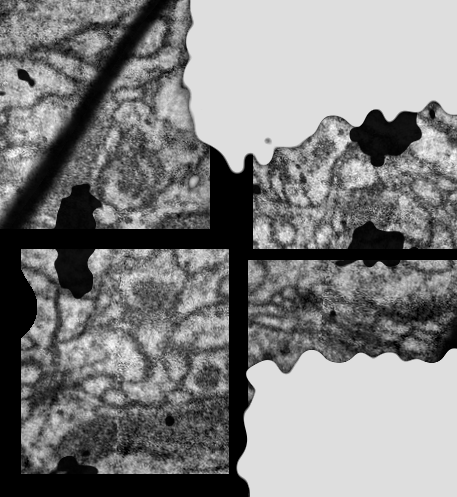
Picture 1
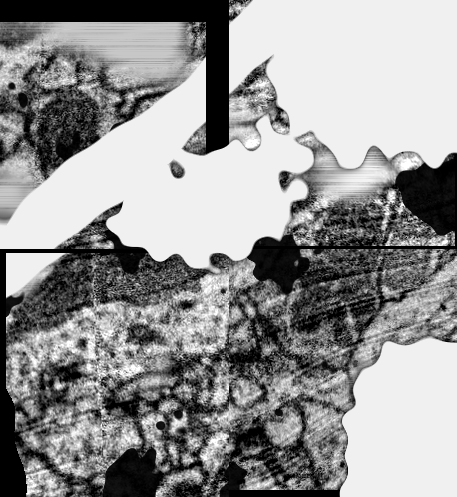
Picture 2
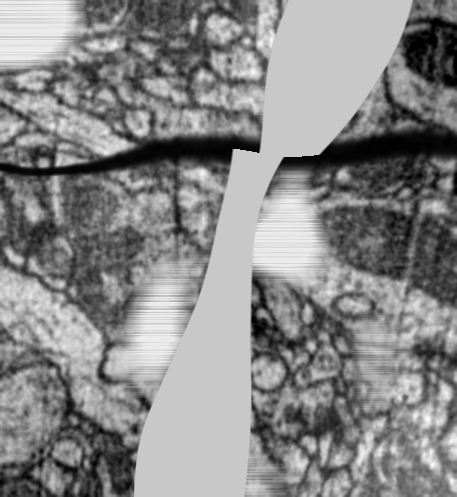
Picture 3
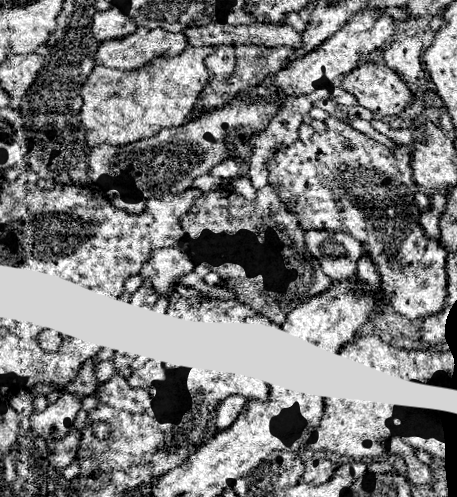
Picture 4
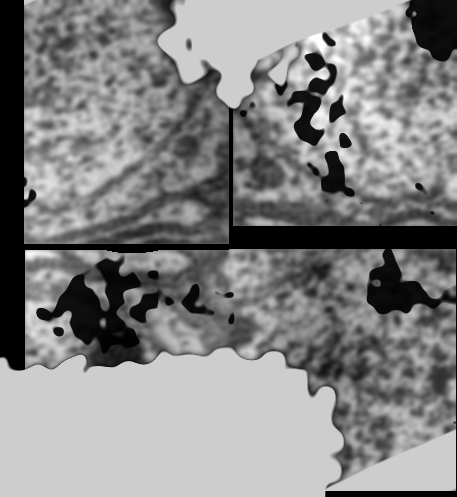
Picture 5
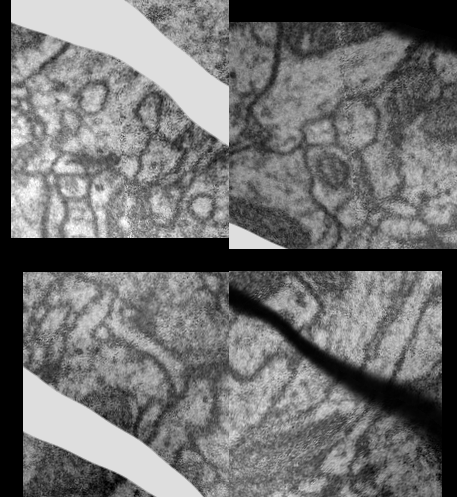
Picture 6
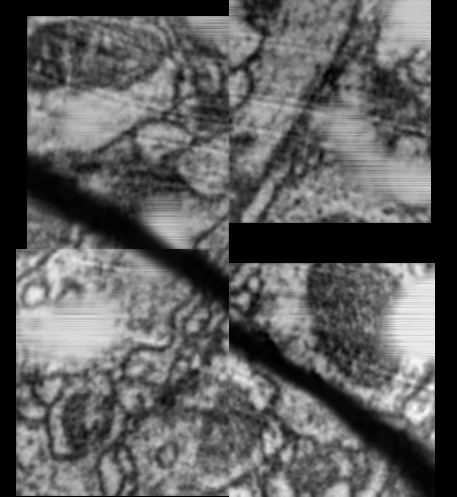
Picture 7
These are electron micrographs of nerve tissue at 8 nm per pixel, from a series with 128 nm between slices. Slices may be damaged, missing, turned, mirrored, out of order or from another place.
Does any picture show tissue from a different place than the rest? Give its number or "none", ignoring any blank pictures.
5

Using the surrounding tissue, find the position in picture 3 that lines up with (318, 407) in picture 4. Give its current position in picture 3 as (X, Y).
(69, 388)

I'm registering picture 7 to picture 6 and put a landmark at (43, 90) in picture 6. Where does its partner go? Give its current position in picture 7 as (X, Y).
(22, 298)

